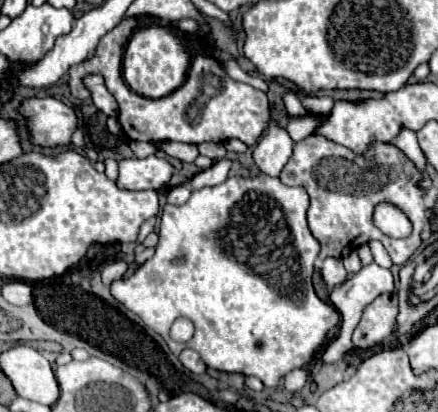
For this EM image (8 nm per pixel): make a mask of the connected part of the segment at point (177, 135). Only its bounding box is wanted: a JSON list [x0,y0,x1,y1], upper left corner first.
[69,17,269,145]

